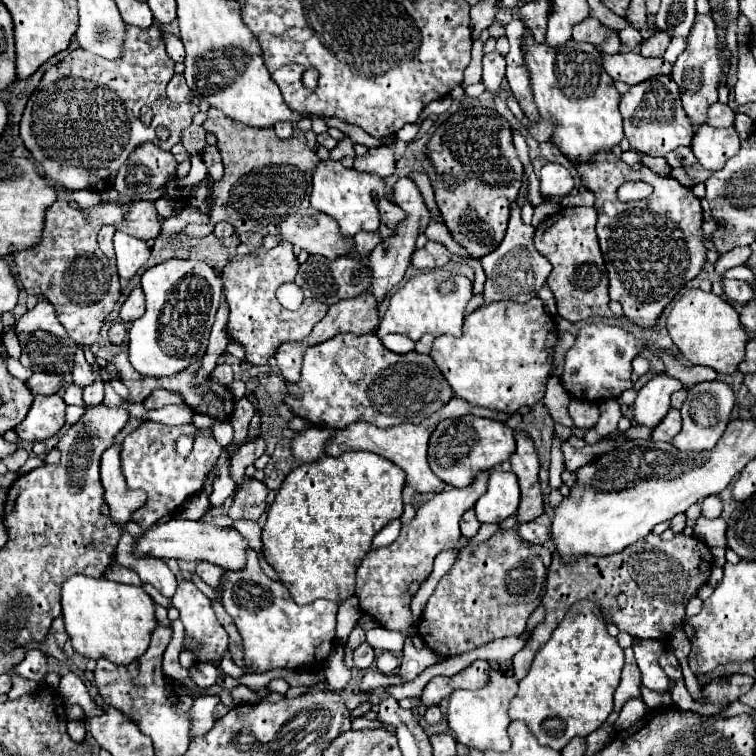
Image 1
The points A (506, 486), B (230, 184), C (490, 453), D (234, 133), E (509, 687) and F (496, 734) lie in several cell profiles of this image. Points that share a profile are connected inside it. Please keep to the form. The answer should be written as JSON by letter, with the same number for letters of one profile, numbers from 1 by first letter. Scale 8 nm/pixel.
{"A":1,"B":2,"C":3,"D":2,"E":4,"F":4}

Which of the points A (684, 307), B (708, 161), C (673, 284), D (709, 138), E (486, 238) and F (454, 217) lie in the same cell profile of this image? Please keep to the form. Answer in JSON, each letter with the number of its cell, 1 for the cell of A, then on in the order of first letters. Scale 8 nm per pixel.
{"A":1,"B":2,"C":3,"D":2,"E":4,"F":4}

